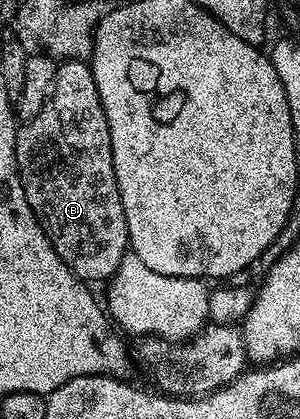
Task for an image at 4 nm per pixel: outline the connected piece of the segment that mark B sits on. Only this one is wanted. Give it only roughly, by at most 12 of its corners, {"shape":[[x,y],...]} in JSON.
{"shape":[[57,63],[16,170],[58,258],[111,280],[130,251],[106,114]]}

